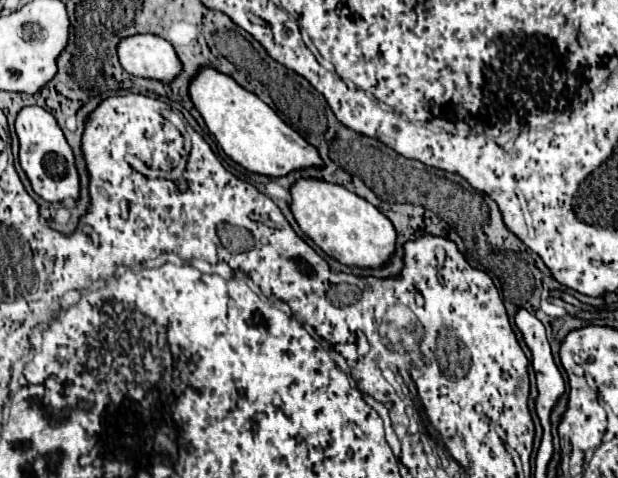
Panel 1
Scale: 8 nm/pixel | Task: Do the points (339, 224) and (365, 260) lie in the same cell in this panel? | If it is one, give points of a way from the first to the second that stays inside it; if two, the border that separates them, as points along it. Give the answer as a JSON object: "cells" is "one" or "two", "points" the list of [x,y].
{"cells":"one","points":[[350,243]]}

